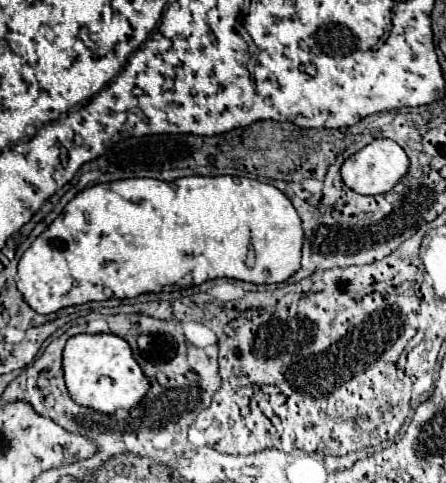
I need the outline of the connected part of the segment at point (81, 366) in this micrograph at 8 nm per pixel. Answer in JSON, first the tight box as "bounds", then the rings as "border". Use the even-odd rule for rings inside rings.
{"bounds":[64,334,148,414],"border":[[[78,334],[64,348],[64,378],[74,402],[102,414],[114,414],[118,408],[134,408],[148,392],[148,380],[132,358],[132,350],[124,338],[114,334]]]}

